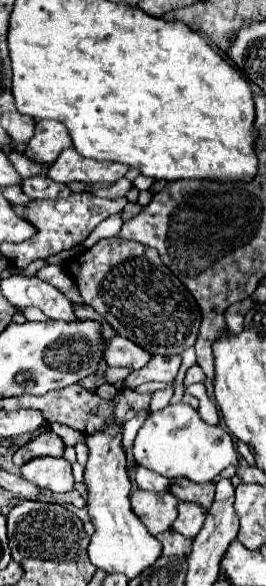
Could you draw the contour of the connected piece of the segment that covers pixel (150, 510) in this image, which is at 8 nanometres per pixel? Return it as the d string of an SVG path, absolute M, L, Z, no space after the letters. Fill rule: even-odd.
M135 490L131 494L131 506L135 514L143 520L143 524L153 536L171 528L177 516L177 504L179 500L171 492Z

